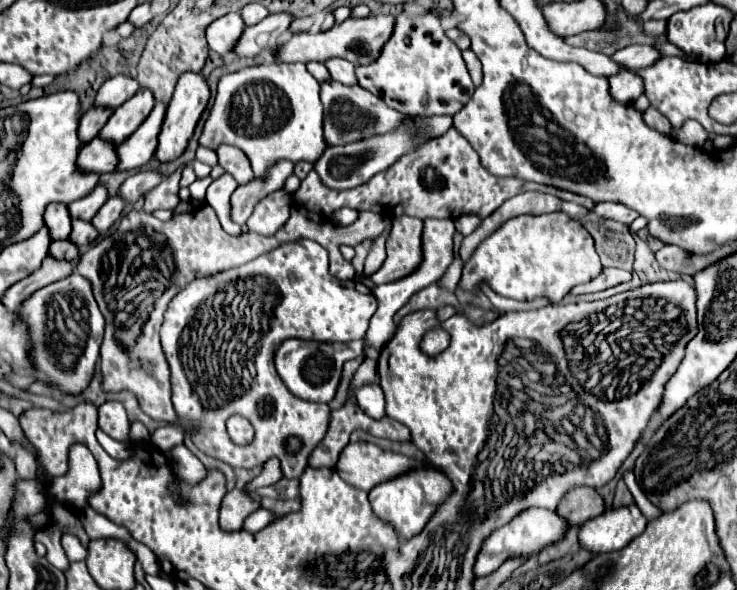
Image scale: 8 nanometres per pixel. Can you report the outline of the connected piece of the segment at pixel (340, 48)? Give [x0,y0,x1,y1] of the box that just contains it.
[278,15,396,65]

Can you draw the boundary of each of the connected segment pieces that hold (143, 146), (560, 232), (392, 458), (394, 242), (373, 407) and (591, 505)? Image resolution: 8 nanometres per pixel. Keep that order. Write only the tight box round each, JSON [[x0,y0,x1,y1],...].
[[116,103,166,171],[458,211,602,303],[336,441,420,491],[366,217,422,285],[356,385,386,419],[556,487,604,525]]

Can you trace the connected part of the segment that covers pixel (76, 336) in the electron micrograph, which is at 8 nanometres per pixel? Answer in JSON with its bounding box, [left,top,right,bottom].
[20,273,104,393]

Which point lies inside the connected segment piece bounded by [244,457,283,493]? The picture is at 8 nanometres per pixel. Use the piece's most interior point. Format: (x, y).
(272, 472)

